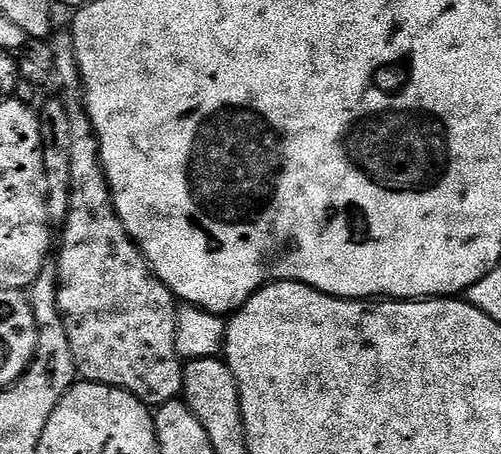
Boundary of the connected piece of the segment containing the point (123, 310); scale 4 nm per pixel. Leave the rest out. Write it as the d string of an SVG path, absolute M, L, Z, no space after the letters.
M66 47L56 48L55 50L55 71L54 76L59 81L59 85L63 88L61 100L63 105L69 111L69 128L70 128L70 161L69 181L71 183L71 201L65 206L67 213L67 222L63 225L63 246L59 249L59 265L57 264L57 272L59 274L59 312L63 315L63 326L69 335L69 347L73 351L73 359L78 376L85 381L96 381L102 385L112 385L118 389L123 389L126 393L132 393L136 399L142 401L148 407L158 407L176 400L183 392L183 366L184 362L177 351L177 298L171 292L171 288L163 282L160 277L156 277L155 272L151 269L151 264L143 257L143 252L139 250L138 245L131 240L129 234L125 231L125 227L121 223L121 219L115 210L115 204L111 198L111 188L107 182L107 176L103 170L103 164L99 158L99 140L95 134L95 128L91 122L90 115L87 114L87 103L83 91L83 80L81 79L81 71L77 63L77 55L74 48Z

